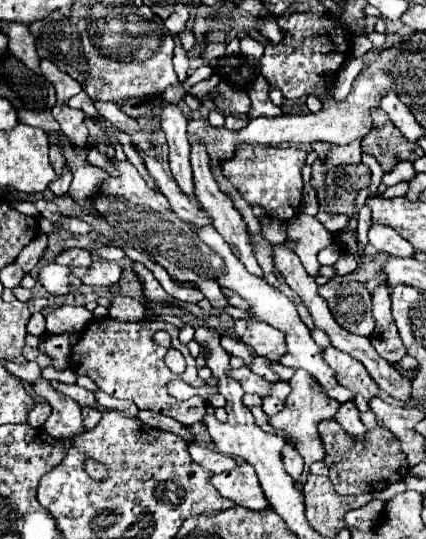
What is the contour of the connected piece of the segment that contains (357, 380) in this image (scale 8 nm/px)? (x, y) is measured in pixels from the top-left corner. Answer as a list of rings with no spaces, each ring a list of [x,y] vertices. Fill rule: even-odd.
[[[334,346],[324,348],[322,356],[324,356],[326,364],[334,370],[338,384],[342,384],[350,392],[354,392],[352,402],[356,404],[356,408],[360,412],[366,412],[368,400],[378,396],[378,386],[366,372],[366,368],[362,368],[362,364],[358,360],[354,360],[350,354],[346,354]]]

